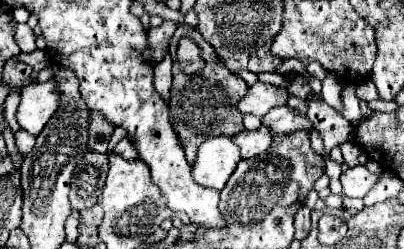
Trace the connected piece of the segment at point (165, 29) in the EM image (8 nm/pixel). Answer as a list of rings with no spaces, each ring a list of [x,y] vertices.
[[[164,21],[160,27],[154,27],[148,31],[148,45],[150,45],[148,57],[152,57],[152,61],[156,61],[156,63],[162,61],[176,27],[178,25],[174,21]]]

